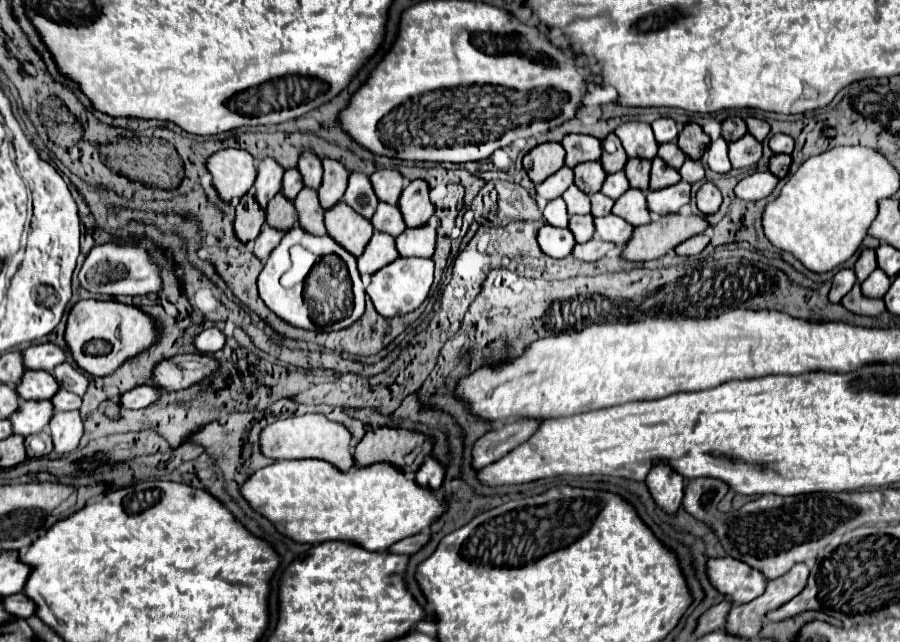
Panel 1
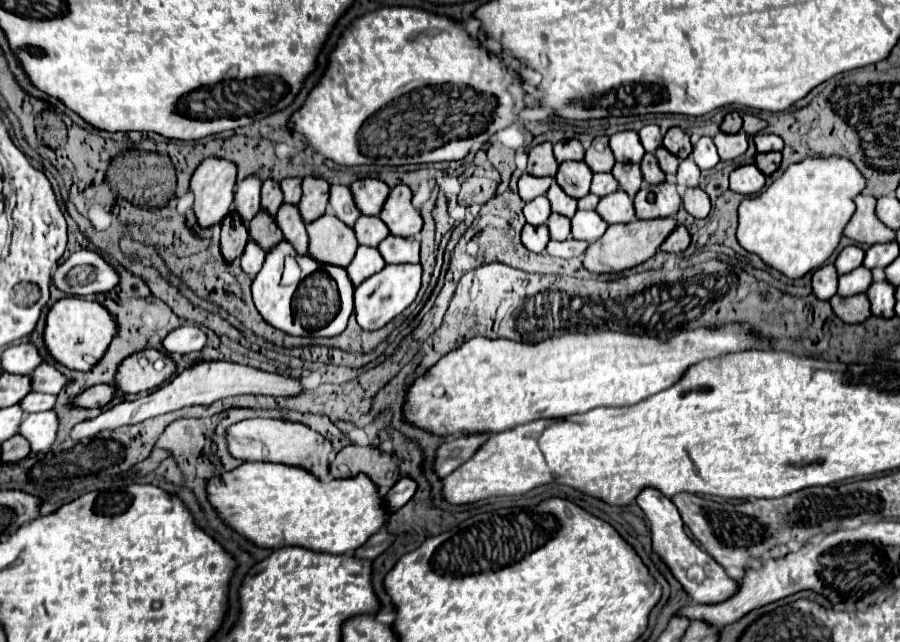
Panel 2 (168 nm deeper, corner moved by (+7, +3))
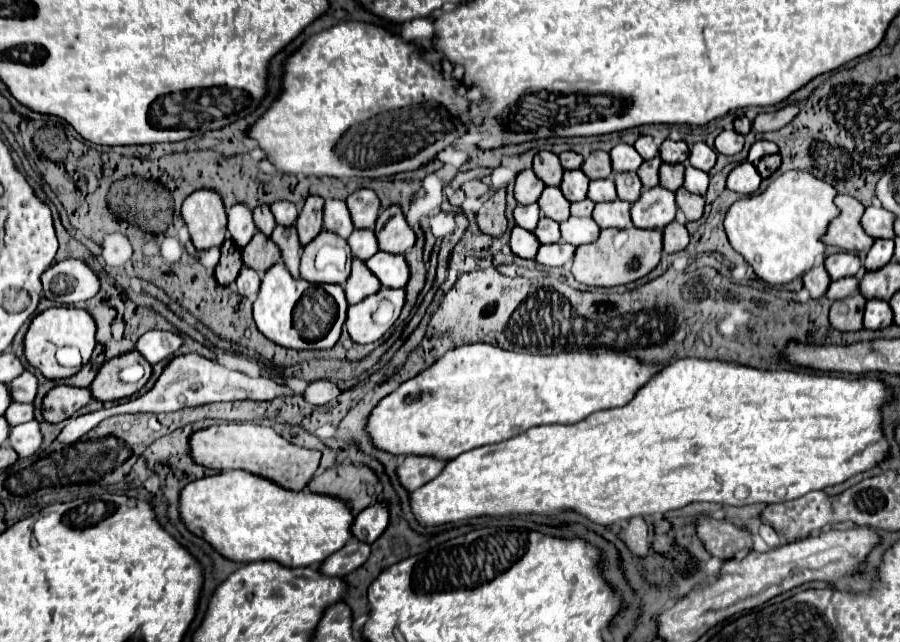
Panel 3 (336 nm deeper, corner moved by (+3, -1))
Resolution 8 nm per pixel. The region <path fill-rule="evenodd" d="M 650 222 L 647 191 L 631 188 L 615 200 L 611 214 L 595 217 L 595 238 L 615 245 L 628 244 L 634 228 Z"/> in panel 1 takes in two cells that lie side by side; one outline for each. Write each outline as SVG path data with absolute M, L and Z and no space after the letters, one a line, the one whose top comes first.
M631 188L615 200L611 214L626 219L628 223L638 227L652 222L647 202L647 191Z
M609 214L605 217L595 217L595 238L615 243L615 245L628 244L634 228L634 225L618 215Z

